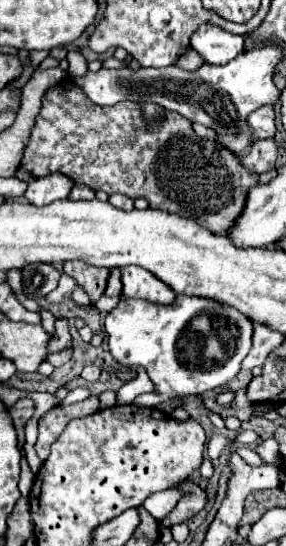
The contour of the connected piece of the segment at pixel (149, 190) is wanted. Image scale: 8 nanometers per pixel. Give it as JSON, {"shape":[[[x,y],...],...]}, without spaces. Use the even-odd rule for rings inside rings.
{"shape":[[[70,78],[62,80],[56,88],[48,90],[42,100],[40,114],[36,116],[36,126],[30,136],[30,144],[24,152],[20,164],[32,176],[42,178],[52,172],[66,174],[76,184],[88,184],[94,192],[104,190],[106,194],[126,194],[132,200],[146,198],[152,208],[160,208],[184,218],[196,220],[200,226],[214,234],[226,236],[232,220],[240,216],[244,206],[244,194],[252,184],[258,184],[258,174],[248,172],[234,152],[228,152],[216,140],[204,140],[192,130],[192,122],[176,112],[164,110],[164,114],[154,122],[144,122],[142,106],[136,102],[118,102],[116,106],[96,106],[92,104],[80,88],[76,88]],[[172,136],[174,136],[174,176],[172,176]]]}

